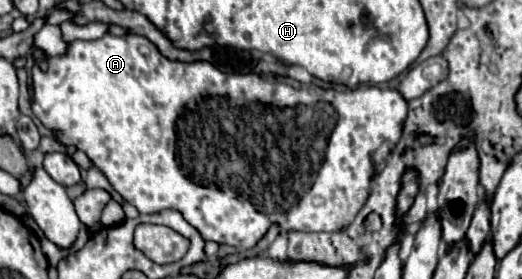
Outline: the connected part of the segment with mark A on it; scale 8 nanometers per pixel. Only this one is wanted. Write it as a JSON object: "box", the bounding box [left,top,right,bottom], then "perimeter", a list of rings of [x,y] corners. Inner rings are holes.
{"box":[32,34,408,250],"perimeter":[[[104,34],[104,36],[98,38],[98,40],[74,40],[74,42],[70,42],[66,54],[60,54],[60,56],[54,56],[54,58],[48,60],[48,70],[40,70],[40,68],[36,68],[36,66],[32,68],[32,86],[34,86],[34,104],[32,104],[32,110],[34,110],[34,114],[42,120],[42,124],[44,124],[46,128],[58,130],[56,138],[58,138],[62,144],[74,144],[76,148],[84,150],[86,156],[92,160],[92,164],[110,180],[110,184],[114,186],[114,190],[116,190],[126,202],[130,202],[132,206],[136,206],[140,214],[152,214],[152,212],[158,214],[158,212],[162,212],[162,210],[178,210],[178,212],[184,216],[184,220],[186,220],[188,224],[192,224],[206,242],[208,242],[208,240],[214,240],[214,242],[218,242],[218,244],[234,246],[236,250],[248,250],[248,248],[254,248],[254,246],[256,246],[256,242],[268,232],[268,228],[270,228],[276,220],[278,220],[280,228],[284,228],[284,230],[306,230],[306,232],[340,232],[340,230],[346,230],[346,228],[352,224],[352,220],[356,218],[356,214],[360,212],[360,208],[364,206],[364,202],[368,200],[372,180],[384,170],[388,154],[396,148],[396,142],[398,142],[400,136],[402,136],[402,126],[404,126],[404,120],[406,120],[406,114],[408,114],[408,102],[404,100],[404,96],[402,96],[398,90],[380,90],[380,88],[376,88],[376,86],[358,86],[358,88],[354,88],[354,90],[338,92],[338,90],[332,90],[332,88],[324,90],[324,88],[318,88],[318,86],[314,86],[314,84],[304,84],[304,86],[300,86],[300,88],[294,90],[292,86],[282,84],[282,82],[272,82],[272,80],[264,80],[264,78],[246,78],[246,76],[256,76],[256,74],[224,74],[224,72],[220,72],[218,68],[214,68],[214,66],[212,66],[210,62],[206,62],[206,60],[196,60],[196,62],[168,60],[166,56],[160,54],[160,50],[158,50],[150,40],[146,40],[146,38],[138,36],[138,34],[128,34],[128,36]],[[178,118],[180,118],[180,122],[178,122],[178,162],[182,164],[182,168],[180,168],[180,164],[176,162],[176,130],[174,130],[174,124],[176,124]]]}

